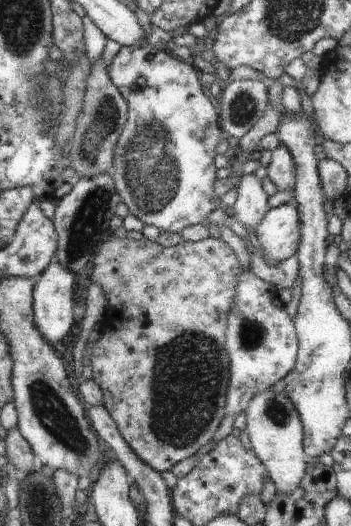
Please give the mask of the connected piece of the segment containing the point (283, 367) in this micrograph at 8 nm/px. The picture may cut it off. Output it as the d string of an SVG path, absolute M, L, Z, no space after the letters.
M245 268L239 274L238 296L227 318L226 347L231 362L229 416L245 412L257 394L273 388L295 368L300 348L298 331L287 308L277 302L277 290L278 287L261 280L253 268Z

